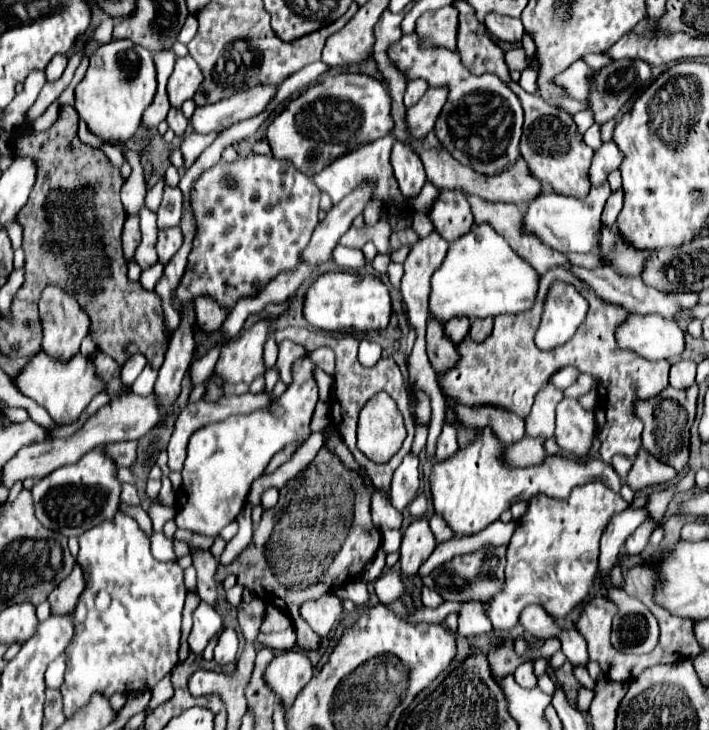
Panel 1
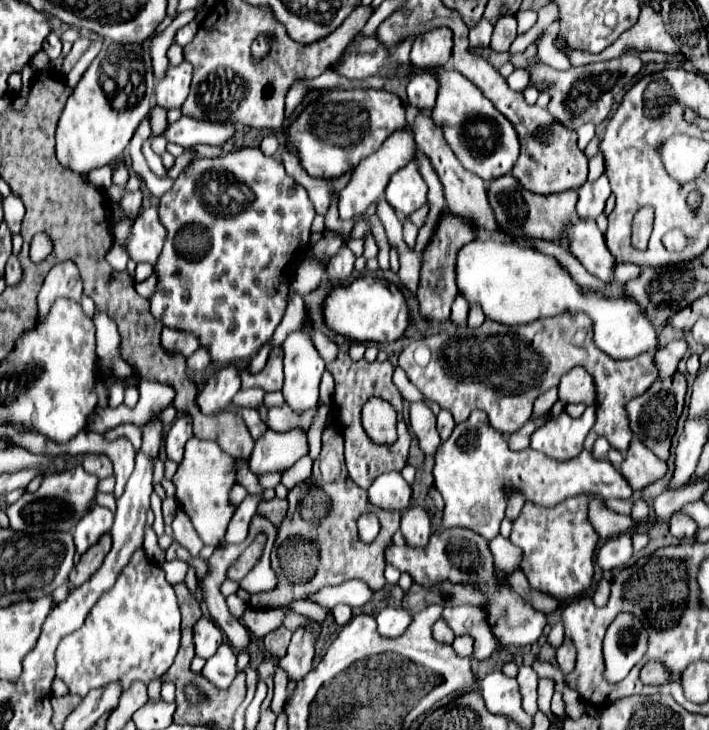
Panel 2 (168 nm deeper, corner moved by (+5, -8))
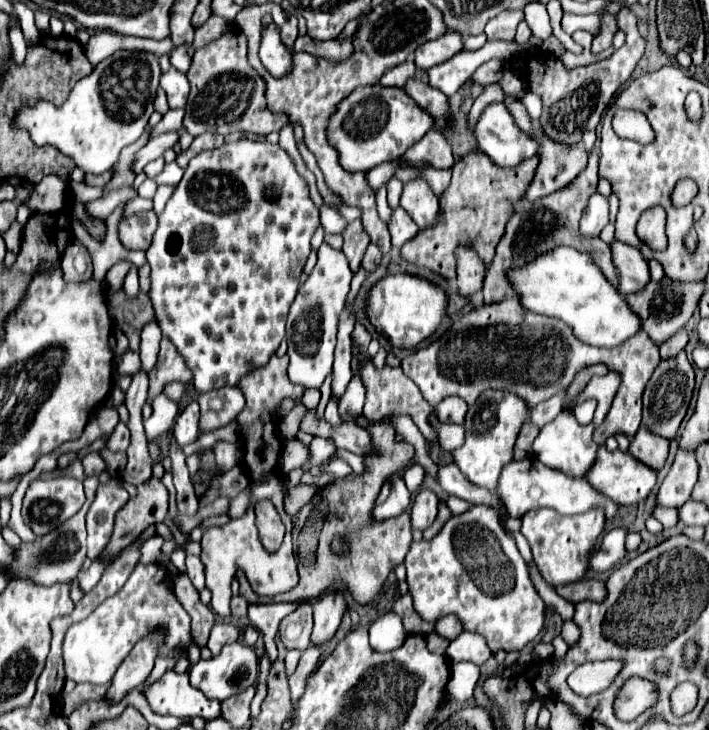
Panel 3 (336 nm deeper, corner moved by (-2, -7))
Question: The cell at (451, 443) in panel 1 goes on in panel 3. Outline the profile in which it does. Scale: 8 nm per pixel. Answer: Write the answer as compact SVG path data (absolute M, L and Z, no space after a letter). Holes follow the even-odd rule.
M451 396L447 400L443 400L443 404L439 404L435 408L437 416L441 422L453 422L453 424L463 424L465 414L467 414L467 404L463 400L459 400L457 396Z

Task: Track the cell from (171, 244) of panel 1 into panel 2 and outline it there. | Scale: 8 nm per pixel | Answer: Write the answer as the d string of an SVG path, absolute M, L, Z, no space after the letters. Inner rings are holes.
M148 207L136 215L130 227L130 235L126 239L128 257L136 263L148 261L154 265L162 245L164 245L164 229L156 217L156 209Z

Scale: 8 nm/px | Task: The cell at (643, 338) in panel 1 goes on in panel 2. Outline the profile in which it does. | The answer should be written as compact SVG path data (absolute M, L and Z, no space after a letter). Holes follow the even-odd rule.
M472 241L464 245L458 253L456 263L456 281L458 289L468 297L468 303L480 303L486 317L494 317L494 321L502 321L506 325L520 325L528 321L536 321L540 317L554 317L564 311L572 313L588 313L594 325L594 343L598 349L616 359L632 359L640 353L654 353L658 349L658 335L652 329L652 323L642 315L640 307L634 301L624 297L606 297L600 293L584 293L578 283L570 277L570 273L552 257L534 247L522 247L518 243L498 243L498 241Z

